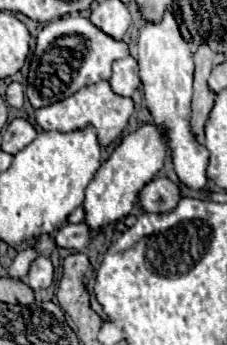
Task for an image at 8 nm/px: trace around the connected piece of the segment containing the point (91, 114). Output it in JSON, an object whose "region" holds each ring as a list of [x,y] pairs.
{"region":[[[102,80],[102,82],[96,82],[96,84],[80,88],[70,98],[64,98],[64,100],[52,104],[52,106],[36,110],[36,122],[44,130],[58,130],[58,132],[70,132],[70,130],[76,130],[76,128],[84,128],[86,124],[92,124],[98,130],[100,144],[108,146],[126,128],[128,118],[130,118],[132,112],[134,112],[132,98],[114,94],[112,88],[110,88],[110,82]]]}

